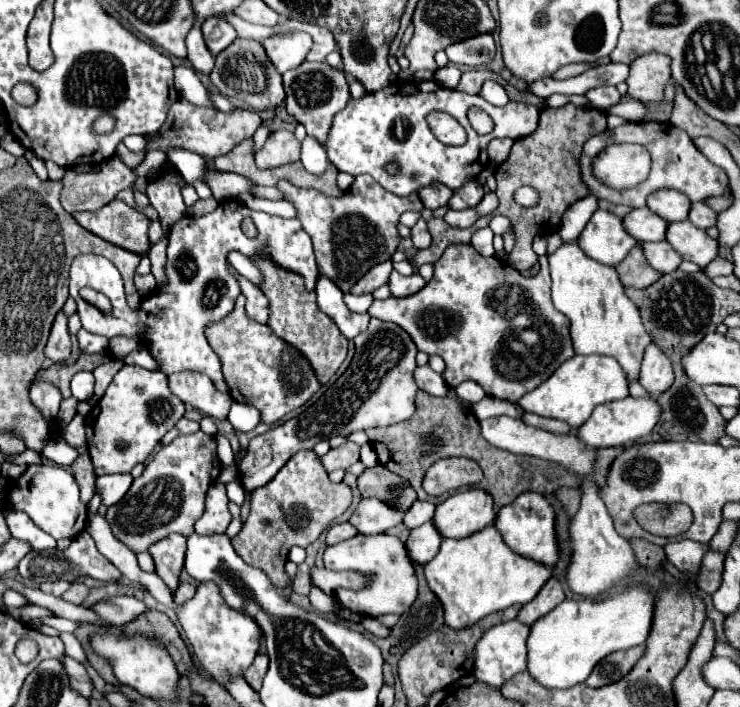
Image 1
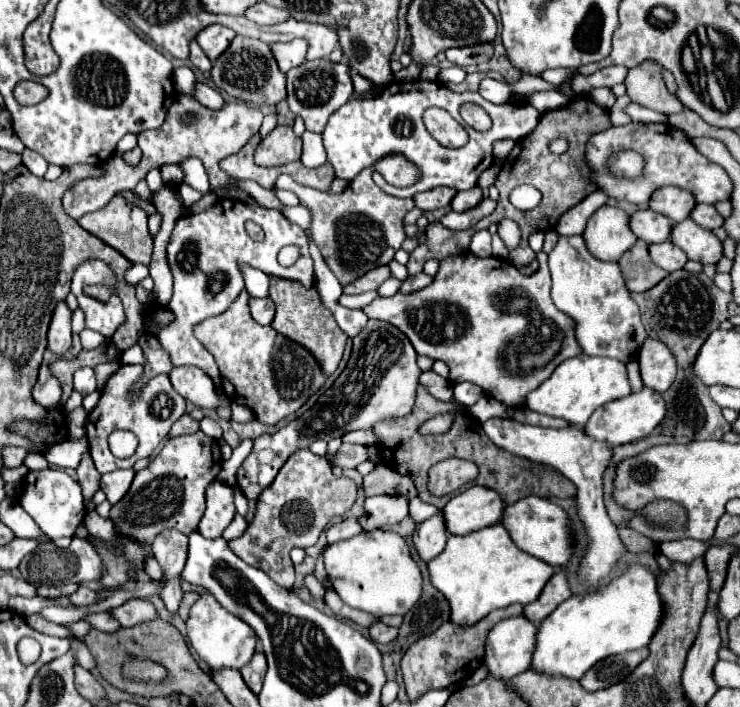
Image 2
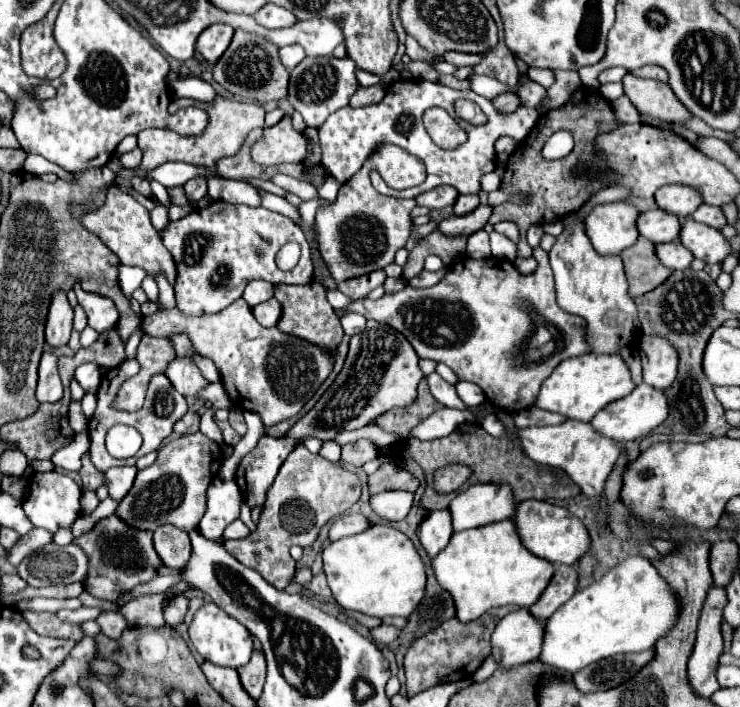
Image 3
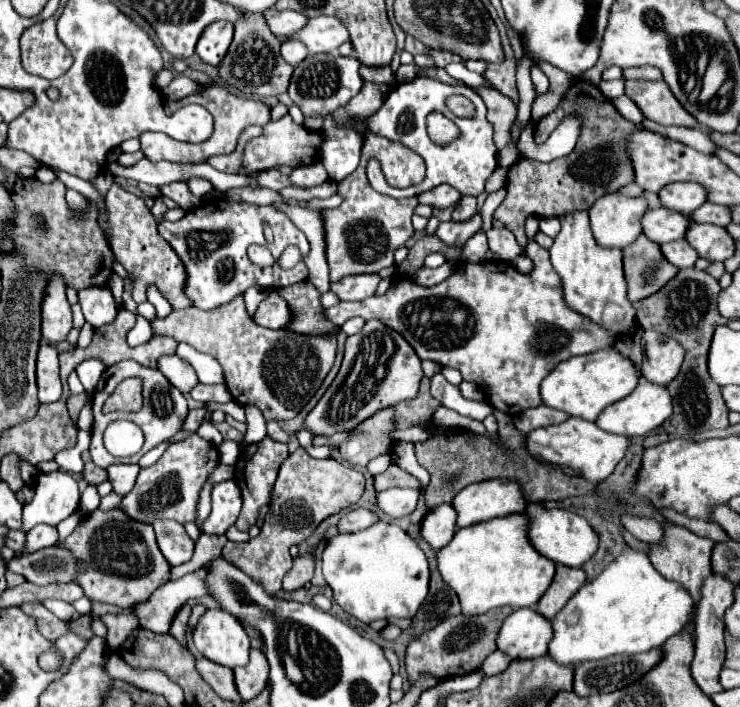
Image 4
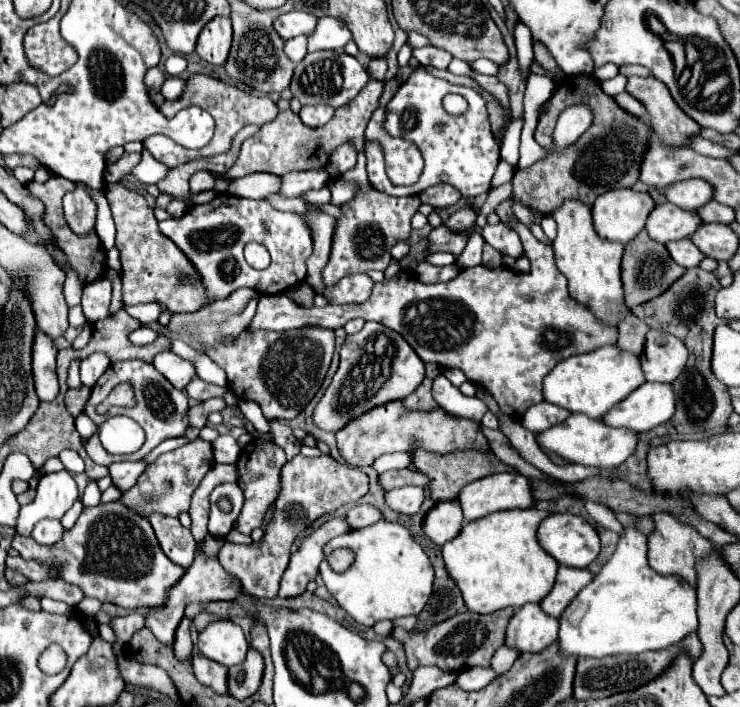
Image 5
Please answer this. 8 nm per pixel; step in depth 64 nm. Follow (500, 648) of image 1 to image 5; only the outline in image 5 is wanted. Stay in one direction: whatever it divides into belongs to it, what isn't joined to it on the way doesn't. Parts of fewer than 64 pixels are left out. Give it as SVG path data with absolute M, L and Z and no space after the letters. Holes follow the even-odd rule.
M538 604L522 606L506 628L504 644L520 654L536 654L546 650L558 636L558 620L544 614Z

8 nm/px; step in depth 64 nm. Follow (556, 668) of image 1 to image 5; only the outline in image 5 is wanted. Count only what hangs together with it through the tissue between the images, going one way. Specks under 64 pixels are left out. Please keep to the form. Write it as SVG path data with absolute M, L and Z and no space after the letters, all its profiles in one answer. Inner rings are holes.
M624 528L624 536L620 538L614 556L602 566L598 576L594 576L594 580L584 590L580 590L580 594L570 602L558 620L558 648L562 656L604 658L612 654L640 654L648 650L660 650L678 644L684 636L696 630L696 590L676 576L662 576L652 570L646 560L646 536L634 528Z

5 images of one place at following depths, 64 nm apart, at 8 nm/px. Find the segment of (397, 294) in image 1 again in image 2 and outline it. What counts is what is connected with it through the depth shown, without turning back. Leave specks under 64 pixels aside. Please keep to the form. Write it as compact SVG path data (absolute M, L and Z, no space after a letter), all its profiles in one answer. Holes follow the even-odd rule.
M416 274L416 276L408 276L406 280L402 280L402 284L400 284L400 290L398 290L398 292L410 294L410 292L416 292L416 290L420 290L420 288L428 286L430 282L432 282L432 278L430 278L430 276L426 276L426 274Z

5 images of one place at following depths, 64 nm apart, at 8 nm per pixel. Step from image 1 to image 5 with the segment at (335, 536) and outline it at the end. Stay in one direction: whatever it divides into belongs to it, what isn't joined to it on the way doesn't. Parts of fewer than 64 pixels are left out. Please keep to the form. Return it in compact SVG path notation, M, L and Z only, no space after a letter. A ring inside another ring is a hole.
M358 504L358 506L354 506L348 512L346 522L348 522L350 530L360 530L360 528L376 524L380 518L382 518L382 514L374 506L370 506L370 504Z

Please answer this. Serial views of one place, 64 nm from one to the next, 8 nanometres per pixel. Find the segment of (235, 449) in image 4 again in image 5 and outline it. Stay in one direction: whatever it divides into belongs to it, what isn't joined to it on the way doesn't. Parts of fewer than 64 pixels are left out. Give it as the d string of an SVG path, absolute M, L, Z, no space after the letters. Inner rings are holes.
M230 434L218 436L212 446L214 446L214 460L216 462L220 462L220 464L236 464L236 460L240 456L240 446Z

